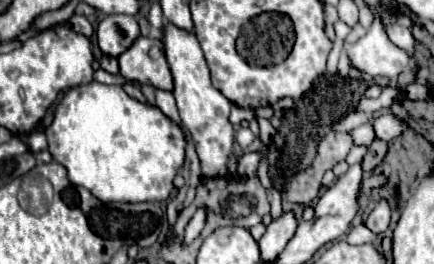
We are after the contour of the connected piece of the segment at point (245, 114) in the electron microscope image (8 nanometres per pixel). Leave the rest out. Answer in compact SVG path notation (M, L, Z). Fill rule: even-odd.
M238 107L238 109L231 109L230 115L232 115L233 117L233 122L230 122L232 125L236 125L236 124L240 124L243 120L246 121L250 121L249 125L253 120L253 118L255 118L255 111L252 109L245 109L245 108L241 108ZM233 110L233 114L231 114Z

